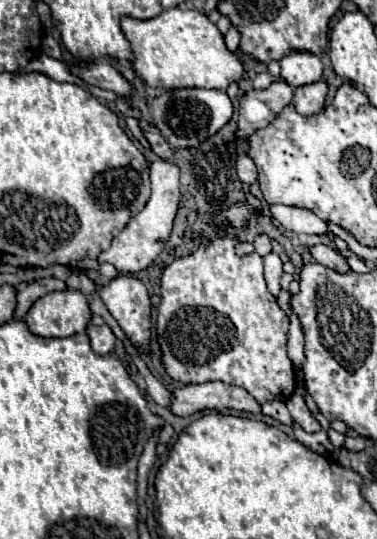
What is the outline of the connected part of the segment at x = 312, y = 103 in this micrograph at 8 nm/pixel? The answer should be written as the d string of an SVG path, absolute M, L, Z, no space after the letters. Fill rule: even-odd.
M325 79L309 85L301 85L295 89L293 105L301 115L315 115L325 107L329 85Z

